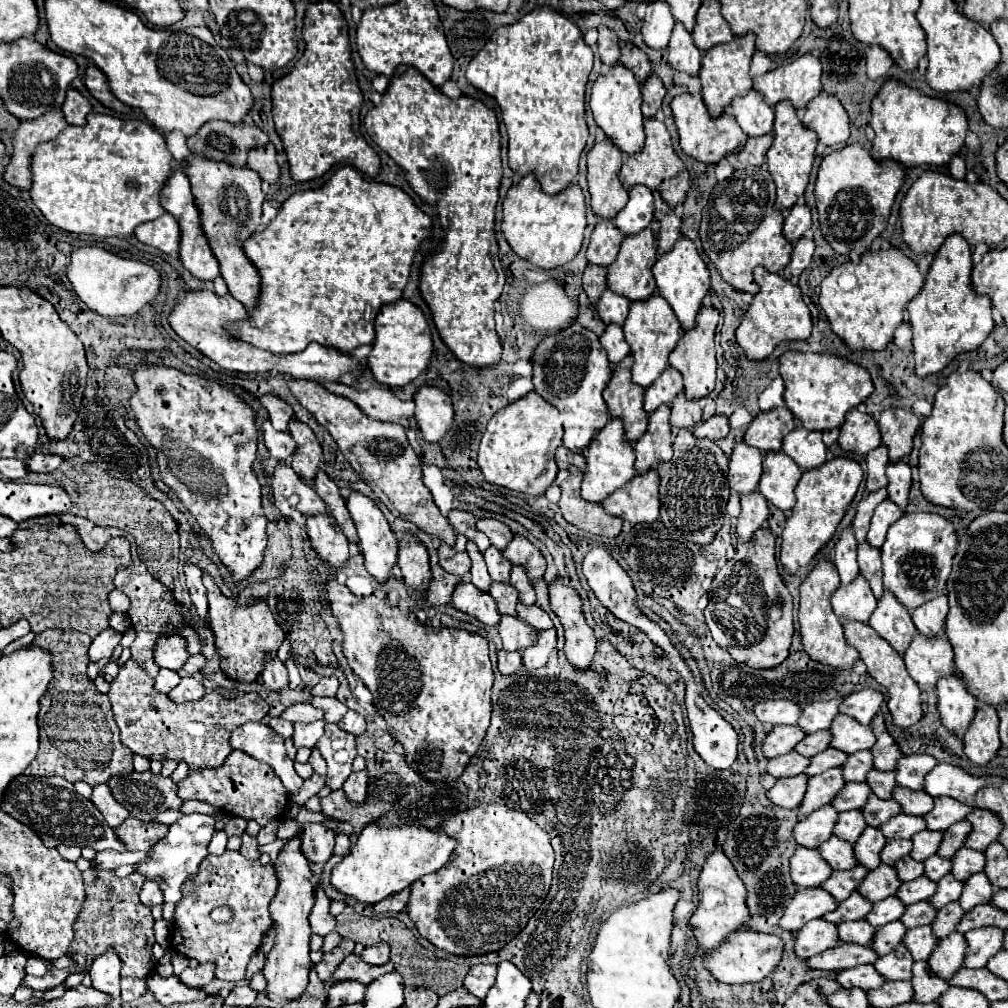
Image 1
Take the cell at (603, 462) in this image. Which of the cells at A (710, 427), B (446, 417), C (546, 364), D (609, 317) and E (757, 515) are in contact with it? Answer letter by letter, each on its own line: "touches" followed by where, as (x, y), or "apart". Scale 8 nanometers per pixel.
A: apart
B: apart
C: touches (596, 434)
D: apart
E: apart

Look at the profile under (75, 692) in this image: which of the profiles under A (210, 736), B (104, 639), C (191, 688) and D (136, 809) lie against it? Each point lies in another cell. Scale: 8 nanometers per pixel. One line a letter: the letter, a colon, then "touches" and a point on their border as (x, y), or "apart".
A: touches (118, 726)
B: touches (87, 651)
C: apart
D: touches (119, 774)

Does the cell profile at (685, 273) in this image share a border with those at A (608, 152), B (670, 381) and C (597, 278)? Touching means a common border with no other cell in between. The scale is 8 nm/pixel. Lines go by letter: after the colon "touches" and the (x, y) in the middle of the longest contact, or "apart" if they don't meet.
A: apart
B: apart
C: apart

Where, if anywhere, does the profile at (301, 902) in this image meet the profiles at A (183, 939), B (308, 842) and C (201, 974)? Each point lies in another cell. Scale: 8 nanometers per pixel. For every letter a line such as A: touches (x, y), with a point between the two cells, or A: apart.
A: touches (274, 895)
B: touches (302, 852)
C: apart

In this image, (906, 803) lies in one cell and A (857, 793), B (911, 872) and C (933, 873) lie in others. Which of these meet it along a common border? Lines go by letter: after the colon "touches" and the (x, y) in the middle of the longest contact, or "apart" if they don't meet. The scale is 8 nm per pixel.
A: apart
B: apart
C: apart

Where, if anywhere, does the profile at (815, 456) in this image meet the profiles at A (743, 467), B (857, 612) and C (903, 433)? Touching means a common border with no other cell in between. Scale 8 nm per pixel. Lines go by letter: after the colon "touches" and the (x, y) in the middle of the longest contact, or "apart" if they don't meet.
A: apart
B: apart
C: apart

